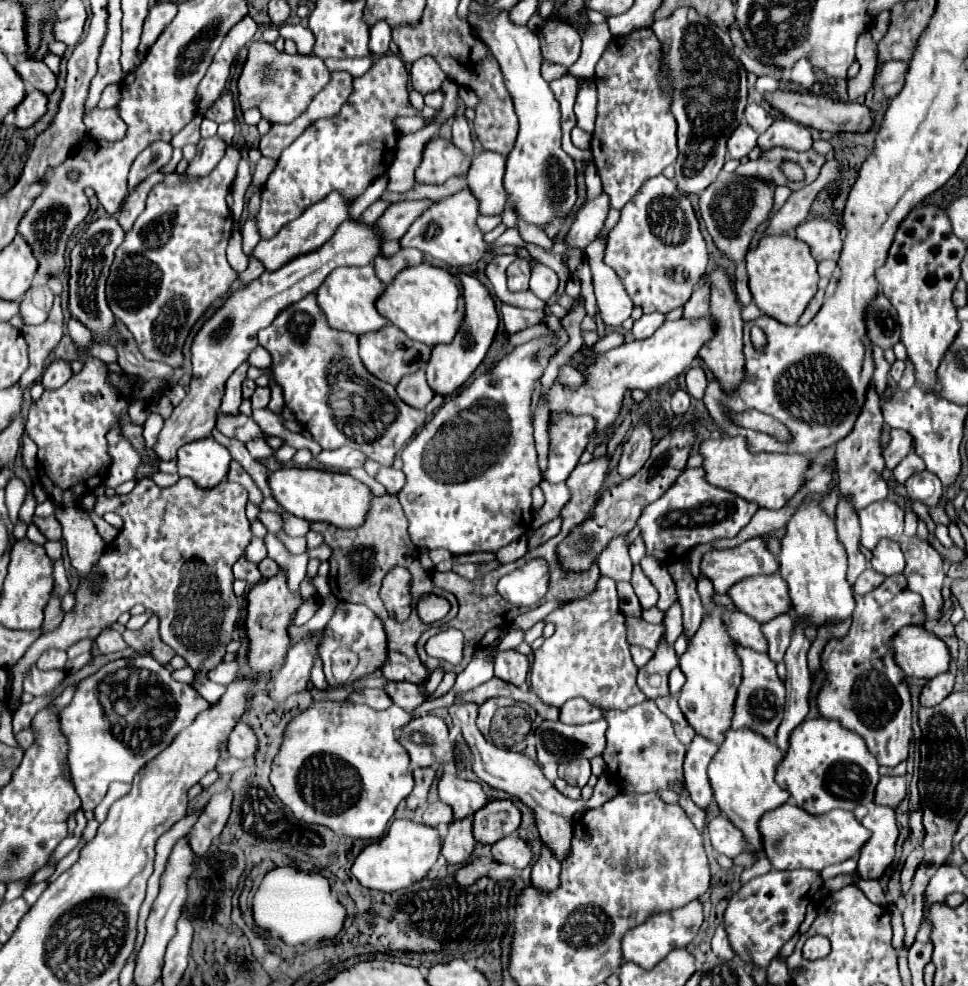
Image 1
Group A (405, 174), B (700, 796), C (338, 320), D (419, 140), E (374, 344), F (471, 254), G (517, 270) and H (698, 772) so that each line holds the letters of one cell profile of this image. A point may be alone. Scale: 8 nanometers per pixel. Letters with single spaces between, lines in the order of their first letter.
A D
B H
C
E
F
G

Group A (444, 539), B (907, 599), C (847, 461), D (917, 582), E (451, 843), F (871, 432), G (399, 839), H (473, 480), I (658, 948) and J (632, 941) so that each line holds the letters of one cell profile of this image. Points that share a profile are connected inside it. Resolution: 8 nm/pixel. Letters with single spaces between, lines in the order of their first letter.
A H
B
C F
D
E
G
I J

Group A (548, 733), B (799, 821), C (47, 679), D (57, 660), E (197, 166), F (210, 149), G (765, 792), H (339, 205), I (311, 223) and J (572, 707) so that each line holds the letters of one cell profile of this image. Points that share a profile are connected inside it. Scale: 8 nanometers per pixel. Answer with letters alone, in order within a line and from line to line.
A
B
C
D
E F
G
H I
J

